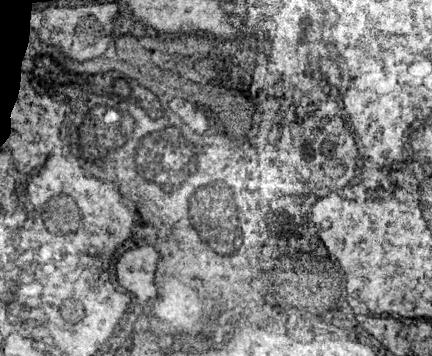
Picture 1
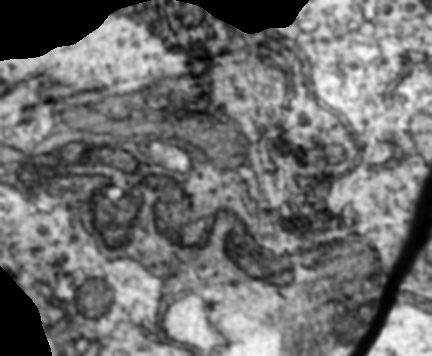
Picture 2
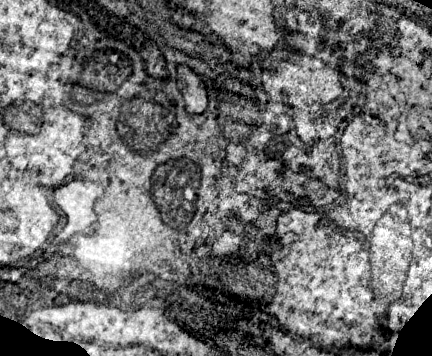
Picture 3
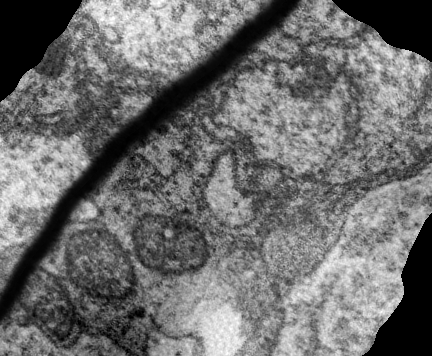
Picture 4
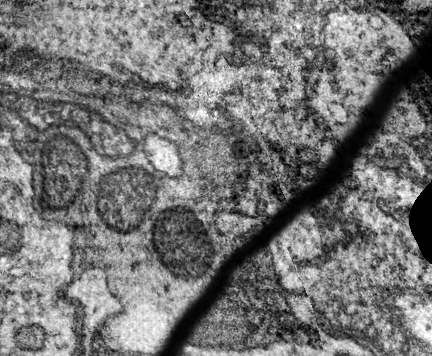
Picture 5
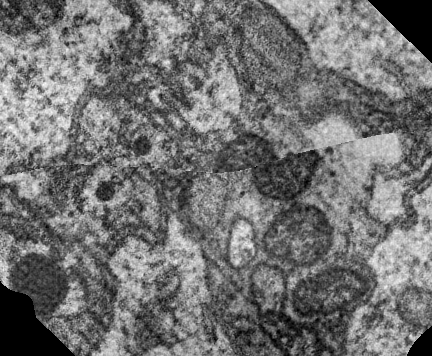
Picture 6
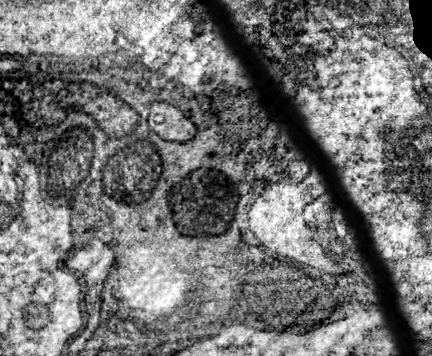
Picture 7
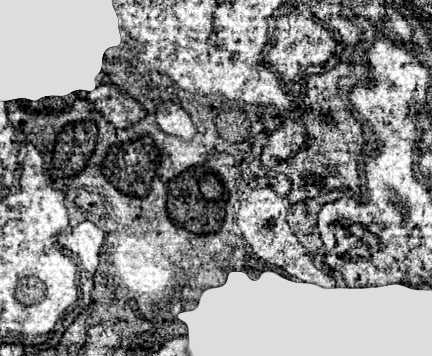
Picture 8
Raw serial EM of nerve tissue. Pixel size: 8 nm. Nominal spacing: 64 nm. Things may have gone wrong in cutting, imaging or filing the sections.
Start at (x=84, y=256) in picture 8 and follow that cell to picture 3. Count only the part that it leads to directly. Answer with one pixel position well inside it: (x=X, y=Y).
(x=77, y=199)

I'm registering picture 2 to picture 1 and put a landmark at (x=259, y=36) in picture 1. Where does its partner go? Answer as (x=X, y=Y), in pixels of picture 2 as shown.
(x=194, y=52)

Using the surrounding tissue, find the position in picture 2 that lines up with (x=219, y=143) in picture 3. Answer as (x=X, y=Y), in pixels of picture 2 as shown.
(x=234, y=182)

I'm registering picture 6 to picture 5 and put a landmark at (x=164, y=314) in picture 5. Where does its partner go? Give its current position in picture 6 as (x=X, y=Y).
(x=309, y=139)

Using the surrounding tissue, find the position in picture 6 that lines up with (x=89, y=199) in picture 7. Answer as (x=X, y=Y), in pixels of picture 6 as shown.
(x=350, y=247)

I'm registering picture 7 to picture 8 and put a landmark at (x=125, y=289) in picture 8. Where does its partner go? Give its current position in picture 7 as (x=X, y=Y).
(x=131, y=306)

